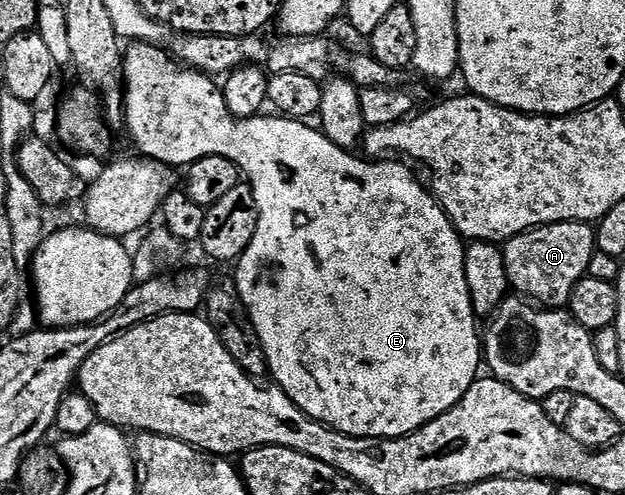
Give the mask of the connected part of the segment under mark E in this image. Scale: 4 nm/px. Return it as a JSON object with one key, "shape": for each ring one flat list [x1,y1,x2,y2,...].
{"shape":[[151,41,132,42,128,46,131,48,127,47,122,56,121,83,125,88,126,130,131,130,132,141,143,149,142,154,148,159,156,159,158,163,176,169,186,169,201,157,229,157,229,161,238,165,246,182,251,184,253,197,257,197,257,233,253,233,249,249,245,249,237,261,236,267,239,268,233,272,233,278,241,293,241,301,245,301,245,309,253,321,253,329,257,329,257,337,261,337,270,378,275,378,272,380,311,419,362,439,399,439,453,409,453,405,457,405,457,401,461,401,475,380,480,378,481,331,475,328,477,316,469,297,469,284,465,282,464,240,451,224,445,209,425,186,424,180,422,183,403,163,358,159,350,150,333,145,322,130,314,126,306,127,309,125,298,119,280,117,275,113,260,113,247,119,235,116,226,107,220,84,212,76,176,61,168,52,167,56,153,44]]}

